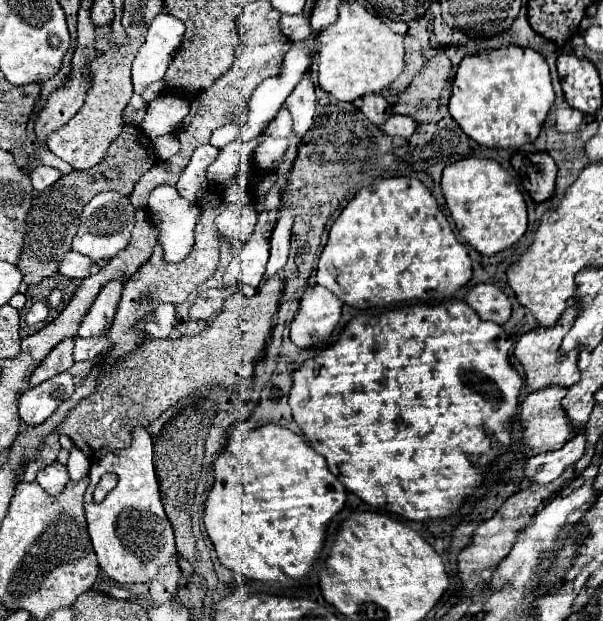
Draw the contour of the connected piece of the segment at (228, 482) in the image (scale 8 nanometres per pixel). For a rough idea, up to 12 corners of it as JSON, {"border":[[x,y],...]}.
{"border":[[232,431],[204,525],[268,585],[312,569],[346,487],[294,431]]}

